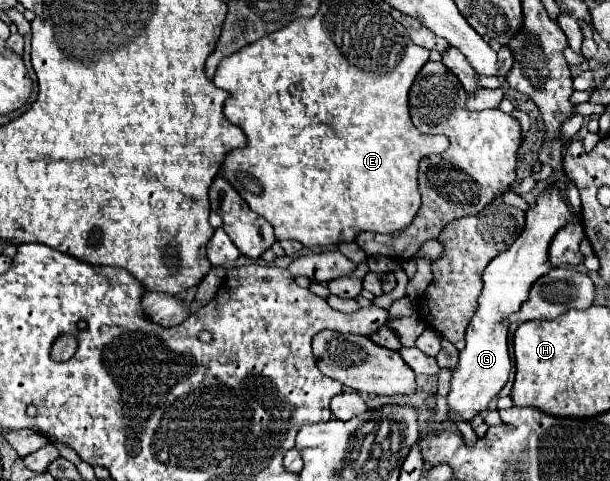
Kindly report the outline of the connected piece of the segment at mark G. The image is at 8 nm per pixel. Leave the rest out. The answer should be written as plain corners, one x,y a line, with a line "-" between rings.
551,185
543,189
537,197
533,209
527,211
527,225
519,239
501,255
497,255
483,273
483,291
479,295
477,309
469,321
465,339
467,345
459,355
459,367
453,371
451,391
447,397
447,405
451,413
461,415
465,421
471,421
473,415
487,409
487,403
503,389
511,371
511,357
509,357
509,315
519,311
519,307
527,301
529,289
537,277
543,277
551,271
549,263
549,243
553,235
565,223
577,223
577,215
569,211
567,203
561,197
561,191

